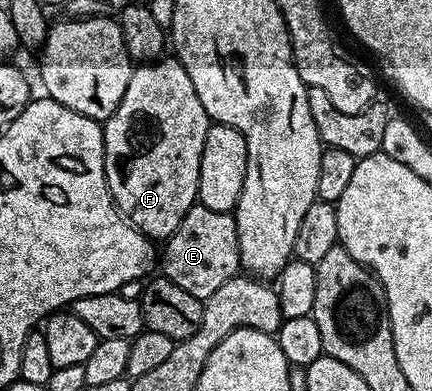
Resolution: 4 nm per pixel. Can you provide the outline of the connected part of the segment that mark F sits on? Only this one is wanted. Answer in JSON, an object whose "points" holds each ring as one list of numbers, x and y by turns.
{"points":[[159,58,153,62,142,62,130,73,128,90,120,98,120,106,105,121,102,141,104,142,104,170,106,185,118,211,140,229,148,238,158,242,172,235,176,226,188,214,188,210,198,198,198,179,200,178,200,154,204,150,204,138,211,126,210,115,204,110,204,102,188,78,177,58]]}

